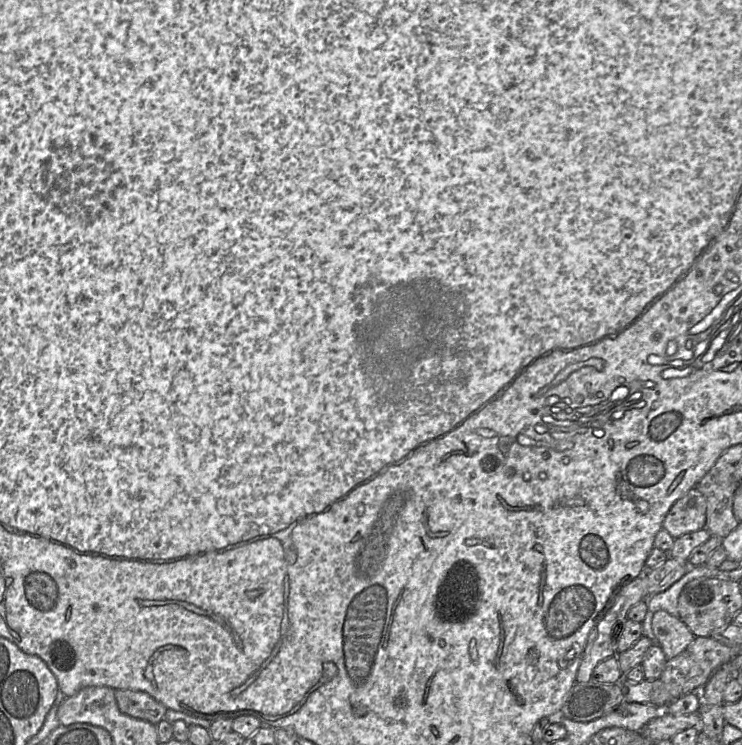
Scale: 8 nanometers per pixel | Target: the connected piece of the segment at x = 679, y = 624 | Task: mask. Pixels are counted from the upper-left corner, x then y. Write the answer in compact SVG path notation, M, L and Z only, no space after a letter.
M665 610L653 614L652 631L667 660L682 653L696 638L679 617Z

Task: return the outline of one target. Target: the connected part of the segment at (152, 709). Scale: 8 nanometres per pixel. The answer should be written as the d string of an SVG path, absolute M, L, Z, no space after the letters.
M115 690L119 710L128 716L157 725L165 717L167 707L142 691Z

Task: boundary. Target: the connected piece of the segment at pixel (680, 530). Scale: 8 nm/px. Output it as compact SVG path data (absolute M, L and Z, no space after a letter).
M695 487L677 500L668 511L662 529L674 539L705 528L706 500Z

